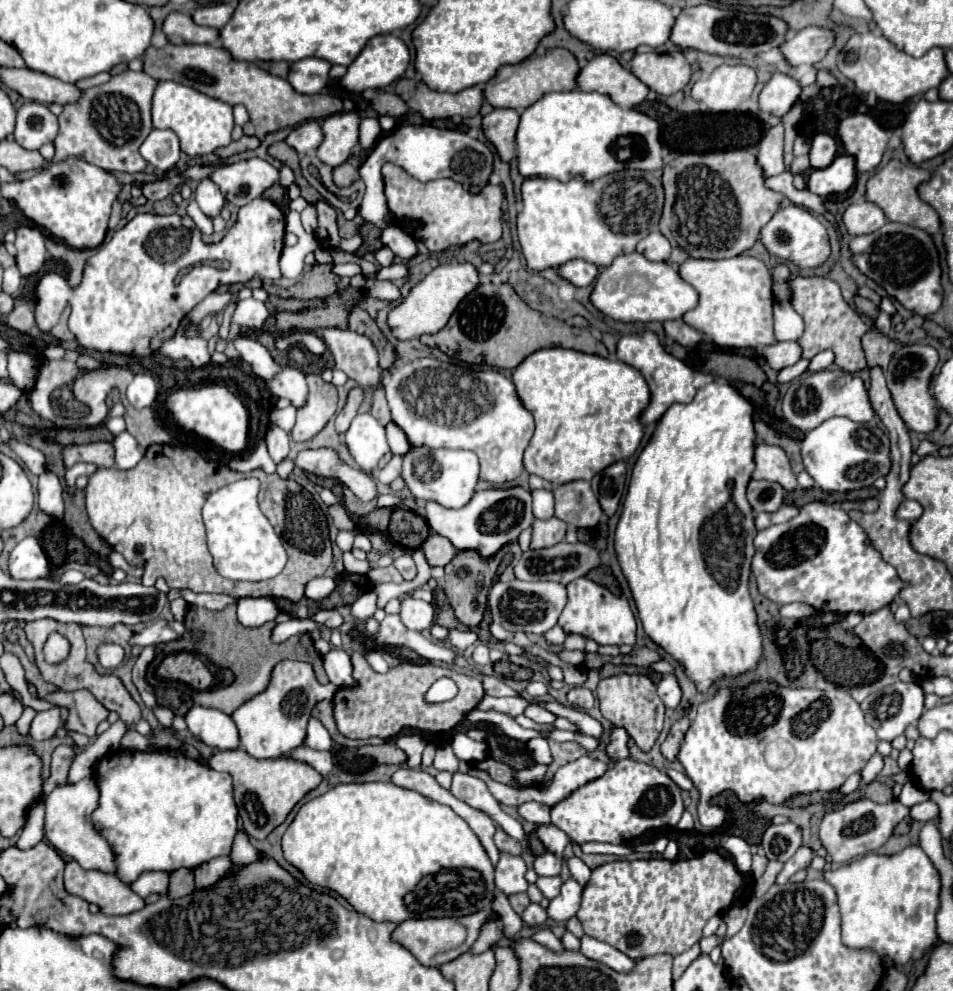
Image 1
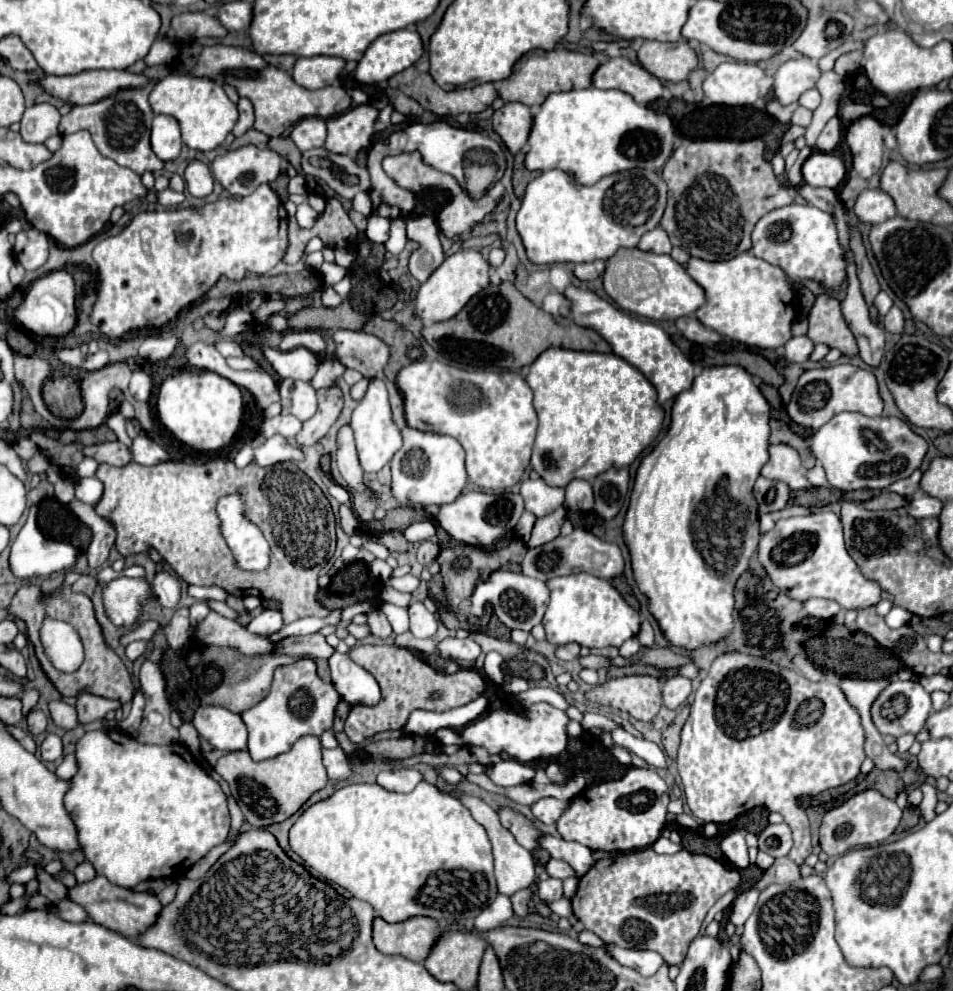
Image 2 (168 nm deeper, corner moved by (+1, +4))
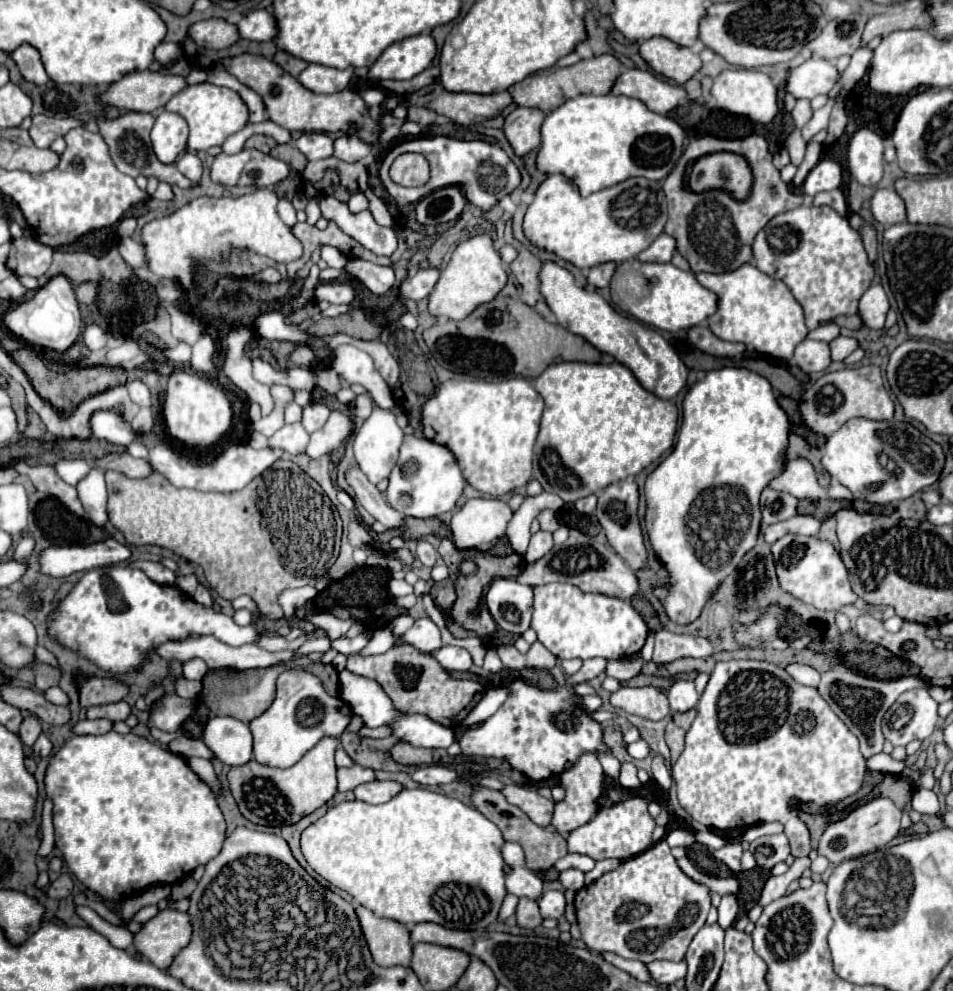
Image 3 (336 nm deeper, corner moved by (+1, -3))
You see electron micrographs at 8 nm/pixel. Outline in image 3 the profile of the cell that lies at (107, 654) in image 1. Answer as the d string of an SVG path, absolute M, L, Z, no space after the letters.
M197 637L197 639L187 639L185 643L163 643L163 647L159 647L157 655L161 655L163 659L175 659L179 663L187 663L195 657L203 659L207 663L209 669L237 669L237 671L245 671L245 669L253 669L253 667L269 667L281 661L291 661L293 659L293 651L281 651L281 653L269 653L259 649L257 645L241 645L241 647L231 647L219 639L211 639L209 637Z

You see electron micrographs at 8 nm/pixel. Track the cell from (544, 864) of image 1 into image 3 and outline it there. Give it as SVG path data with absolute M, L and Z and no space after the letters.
M567 869L567 871L563 871L561 875L559 875L559 881L563 883L563 887L565 889L571 889L571 891L579 891L585 883L583 883L583 871L579 871L579 869Z

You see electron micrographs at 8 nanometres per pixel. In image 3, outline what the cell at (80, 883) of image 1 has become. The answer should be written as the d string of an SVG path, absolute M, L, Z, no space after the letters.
M163 909L135 933L133 947L157 969L167 971L175 955L191 941L191 919L177 909Z

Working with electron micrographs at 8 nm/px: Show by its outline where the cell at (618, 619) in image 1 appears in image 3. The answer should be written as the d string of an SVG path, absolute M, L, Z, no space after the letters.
M547 583L533 587L533 595L535 603L531 629L535 629L539 641L559 659L625 659L639 653L649 635L643 617L629 601L581 593L579 587L567 583Z

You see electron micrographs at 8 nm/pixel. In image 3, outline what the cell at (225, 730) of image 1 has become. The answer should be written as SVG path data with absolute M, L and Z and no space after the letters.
M211 717L203 731L205 745L229 767L245 765L253 759L253 739L249 725L233 717Z

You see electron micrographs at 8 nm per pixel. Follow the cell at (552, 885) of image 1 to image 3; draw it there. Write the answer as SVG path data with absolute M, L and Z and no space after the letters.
M547 891L537 903L543 919L559 919L565 913L565 895L561 891Z

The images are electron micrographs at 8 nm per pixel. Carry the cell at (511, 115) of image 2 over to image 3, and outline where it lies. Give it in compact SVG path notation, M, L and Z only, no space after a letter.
M517 107L513 113L505 117L503 131L513 147L513 151L521 157L541 145L541 125L545 113L541 109Z

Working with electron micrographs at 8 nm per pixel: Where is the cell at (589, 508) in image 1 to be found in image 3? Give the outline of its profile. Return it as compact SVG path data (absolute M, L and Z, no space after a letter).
M595 495L583 497L583 499L575 501L575 507L577 507L577 511L579 511L579 513L589 515L589 513L593 513L593 511L595 511L595 507L597 507L597 497L595 497Z

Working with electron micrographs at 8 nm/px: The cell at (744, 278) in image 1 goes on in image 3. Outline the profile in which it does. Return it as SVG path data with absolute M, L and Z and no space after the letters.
M745 263L737 271L721 275L699 273L697 281L719 297L719 309L713 317L709 317L709 327L721 339L745 343L749 349L789 361L793 357L793 349L809 333L803 319L803 307L793 297L789 287L783 281L761 273L751 263Z

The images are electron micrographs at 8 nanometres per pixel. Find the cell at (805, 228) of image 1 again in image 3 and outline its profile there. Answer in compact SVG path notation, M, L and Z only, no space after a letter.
M801 205L775 215L757 233L753 257L759 271L783 281L793 291L803 305L809 329L839 315L857 315L857 303L875 277L875 265L867 257L861 233L829 205Z

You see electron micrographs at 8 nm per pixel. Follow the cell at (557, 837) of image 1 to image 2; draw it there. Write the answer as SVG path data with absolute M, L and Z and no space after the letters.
M415 768L385 770L377 776L377 784L391 792L411 792L419 782L423 782L423 774Z

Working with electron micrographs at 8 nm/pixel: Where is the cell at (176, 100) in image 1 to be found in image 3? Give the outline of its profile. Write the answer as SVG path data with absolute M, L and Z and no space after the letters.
M199 83L199 85L189 85L181 93L177 93L167 105L167 111L179 113L187 119L189 123L189 151L207 151L213 145L221 145L229 135L241 131L247 121L249 121L249 109L243 103L243 99L227 89L227 87L217 87L211 83Z

